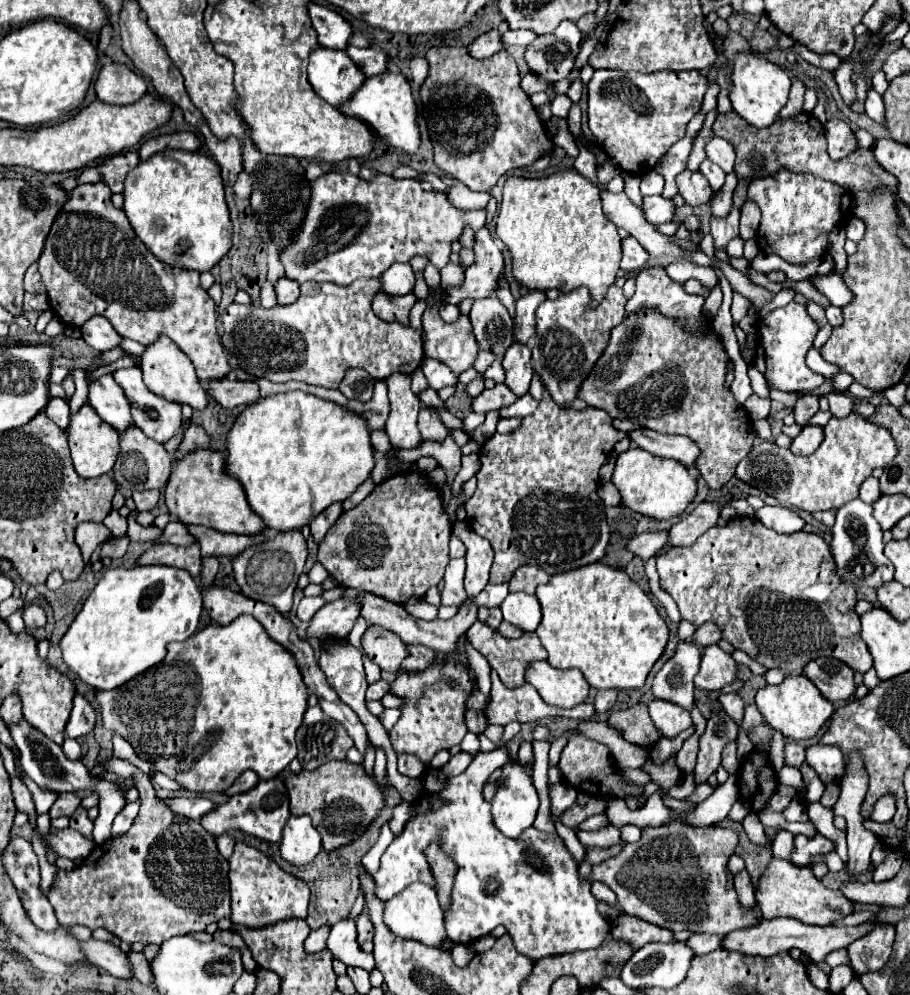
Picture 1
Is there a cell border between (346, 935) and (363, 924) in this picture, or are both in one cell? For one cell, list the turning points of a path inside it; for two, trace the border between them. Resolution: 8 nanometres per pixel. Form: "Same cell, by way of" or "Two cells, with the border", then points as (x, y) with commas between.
Two cells, with the border (355, 920), (357, 928), (357, 941), (360, 945), (360, 948), (365, 953), (372, 953)

